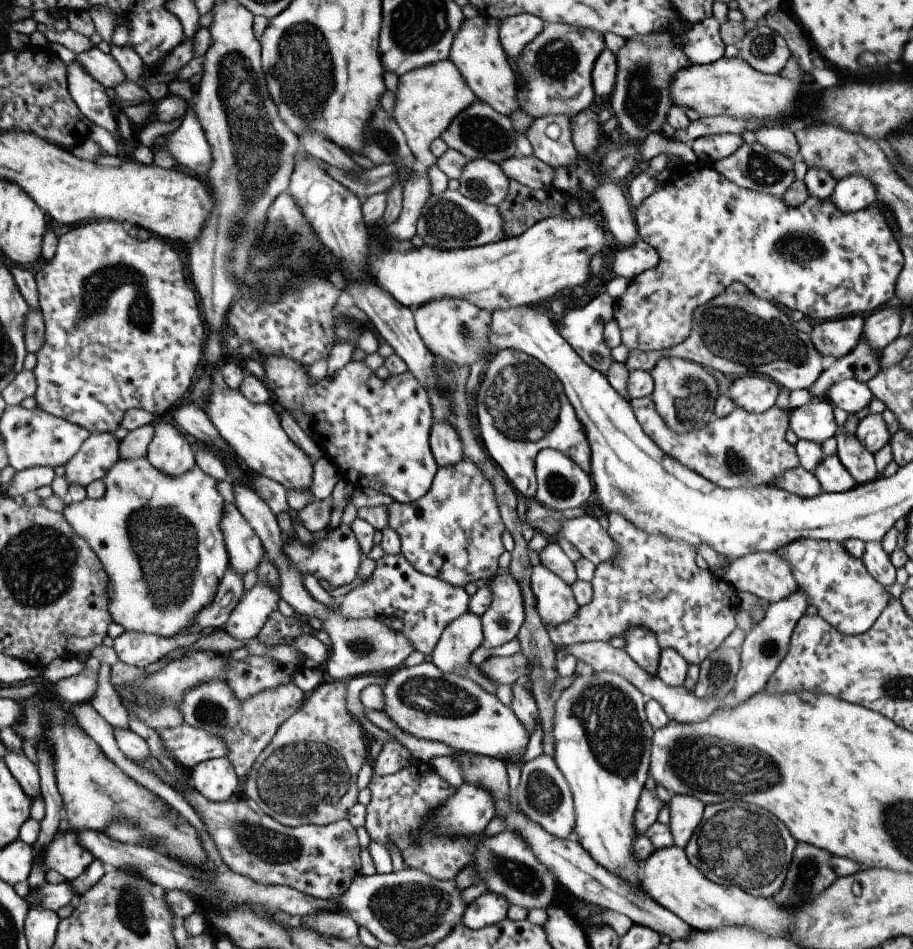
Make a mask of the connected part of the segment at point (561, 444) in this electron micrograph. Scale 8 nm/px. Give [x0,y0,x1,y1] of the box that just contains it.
[473,350,590,498]

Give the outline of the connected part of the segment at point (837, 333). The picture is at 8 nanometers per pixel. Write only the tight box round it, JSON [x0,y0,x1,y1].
[808,315,863,360]

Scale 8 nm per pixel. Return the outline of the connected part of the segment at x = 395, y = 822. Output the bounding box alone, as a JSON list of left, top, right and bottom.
[364,761,560,910]

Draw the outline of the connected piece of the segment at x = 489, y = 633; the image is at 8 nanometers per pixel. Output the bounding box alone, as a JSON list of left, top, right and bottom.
[478,572,524,646]

